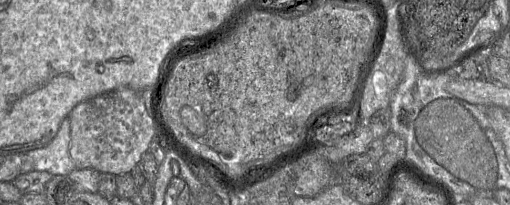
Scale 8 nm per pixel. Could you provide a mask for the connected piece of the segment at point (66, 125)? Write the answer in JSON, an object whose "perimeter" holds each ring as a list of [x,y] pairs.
{"perimeter":[[[68,116],[62,121],[56,136],[50,143],[44,147],[25,153],[32,161],[33,170],[46,171],[53,176],[68,176],[76,169],[69,155],[70,130],[70,120]]]}

